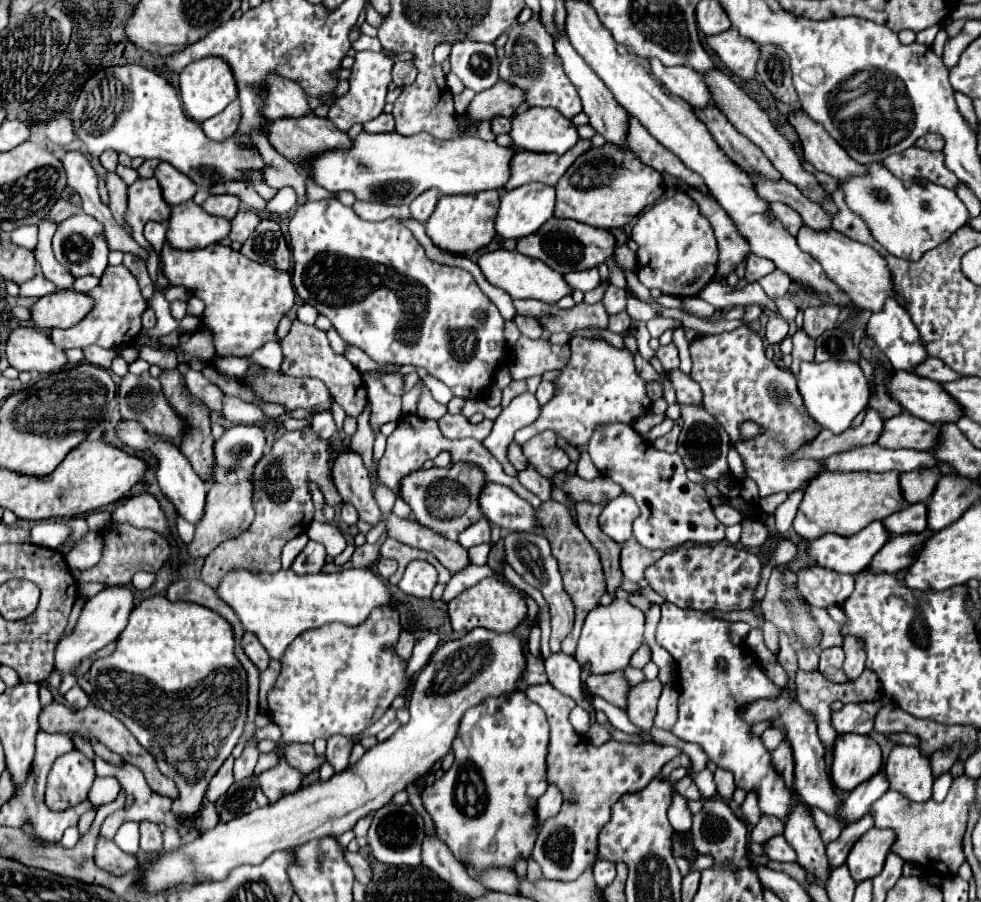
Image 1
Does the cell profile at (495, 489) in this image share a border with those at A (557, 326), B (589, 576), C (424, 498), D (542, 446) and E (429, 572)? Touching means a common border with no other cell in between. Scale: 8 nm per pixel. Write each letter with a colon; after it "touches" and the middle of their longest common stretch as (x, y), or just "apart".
A: apart
B: touches (535, 520)
C: touches (479, 498)
D: apart
E: apart

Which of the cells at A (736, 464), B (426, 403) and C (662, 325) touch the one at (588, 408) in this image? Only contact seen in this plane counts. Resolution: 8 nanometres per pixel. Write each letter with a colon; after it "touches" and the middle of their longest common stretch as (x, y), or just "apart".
A: apart
B: apart
C: apart

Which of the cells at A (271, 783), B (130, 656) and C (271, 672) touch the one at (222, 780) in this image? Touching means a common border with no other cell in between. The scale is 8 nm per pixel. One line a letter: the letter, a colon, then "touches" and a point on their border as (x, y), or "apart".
A: apart
B: touches (213, 776)
C: apart

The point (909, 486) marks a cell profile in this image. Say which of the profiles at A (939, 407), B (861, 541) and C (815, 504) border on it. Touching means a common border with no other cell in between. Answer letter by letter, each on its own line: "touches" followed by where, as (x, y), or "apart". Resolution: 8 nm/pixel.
A: apart
B: apart
C: touches (901, 490)

